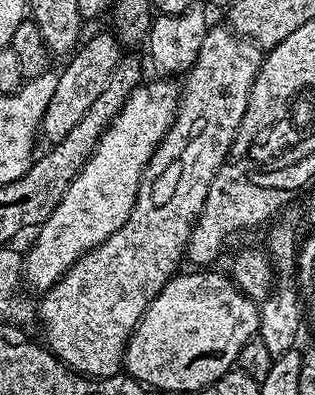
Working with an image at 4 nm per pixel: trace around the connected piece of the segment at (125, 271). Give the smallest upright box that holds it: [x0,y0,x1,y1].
[39,24,263,379]

